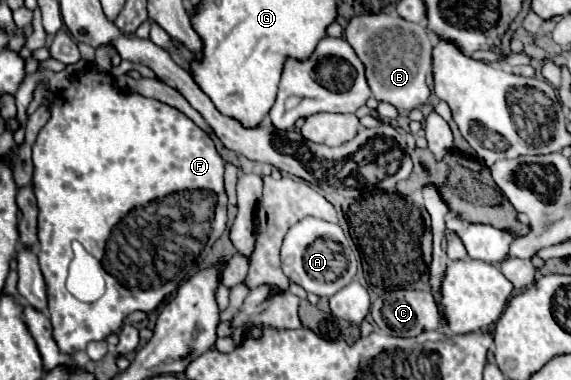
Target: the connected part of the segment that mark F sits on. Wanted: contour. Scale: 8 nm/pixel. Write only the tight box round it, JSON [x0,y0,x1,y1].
[32,66,226,354]

